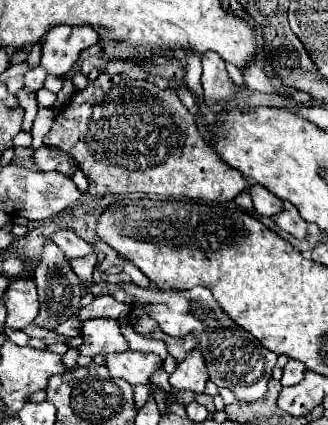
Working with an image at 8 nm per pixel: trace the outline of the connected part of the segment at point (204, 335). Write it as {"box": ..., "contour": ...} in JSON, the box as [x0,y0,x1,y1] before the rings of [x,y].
{"box":[84,281,276,401],"contour":[[[84,281],[92,295],[108,293],[116,301],[126,303],[128,307],[142,307],[148,315],[160,325],[160,329],[172,337],[182,337],[186,333],[194,333],[200,341],[200,351],[204,353],[206,367],[210,373],[210,381],[218,387],[228,387],[236,393],[238,401],[256,401],[264,397],[266,383],[272,377],[272,369],[276,365],[276,353],[268,351],[256,337],[236,325],[214,301],[212,293],[206,287],[194,287],[188,291],[178,289],[158,289],[154,285],[140,287],[134,281],[110,285],[106,281]]]}

